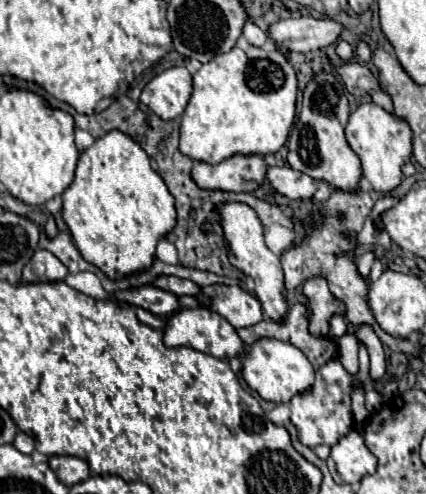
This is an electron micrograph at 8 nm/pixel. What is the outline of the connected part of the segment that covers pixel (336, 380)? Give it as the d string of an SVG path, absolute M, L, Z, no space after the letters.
M360 345L360 369L356 375L350 375L338 359L332 359L332 363L326 363L324 367L316 369L316 379L308 391L302 391L300 395L294 395L290 399L290 421L296 425L300 441L308 447L316 445L336 445L348 431L354 429L354 417L350 407L350 395L354 385L364 387L368 381L368 351L364 345Z

